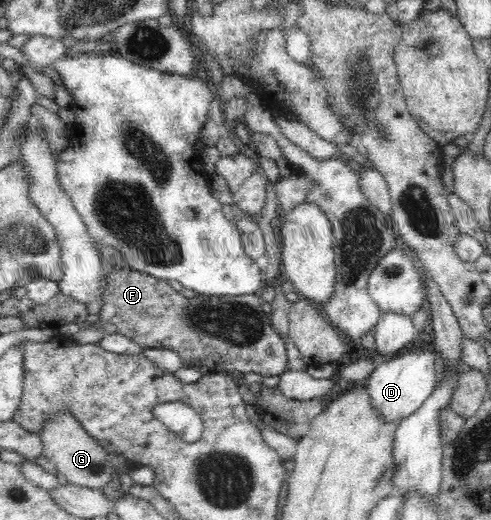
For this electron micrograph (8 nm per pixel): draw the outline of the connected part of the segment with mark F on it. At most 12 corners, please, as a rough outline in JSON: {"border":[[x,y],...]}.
{"border":[[109,268],[101,323],[185,366],[280,376],[259,294]]}

